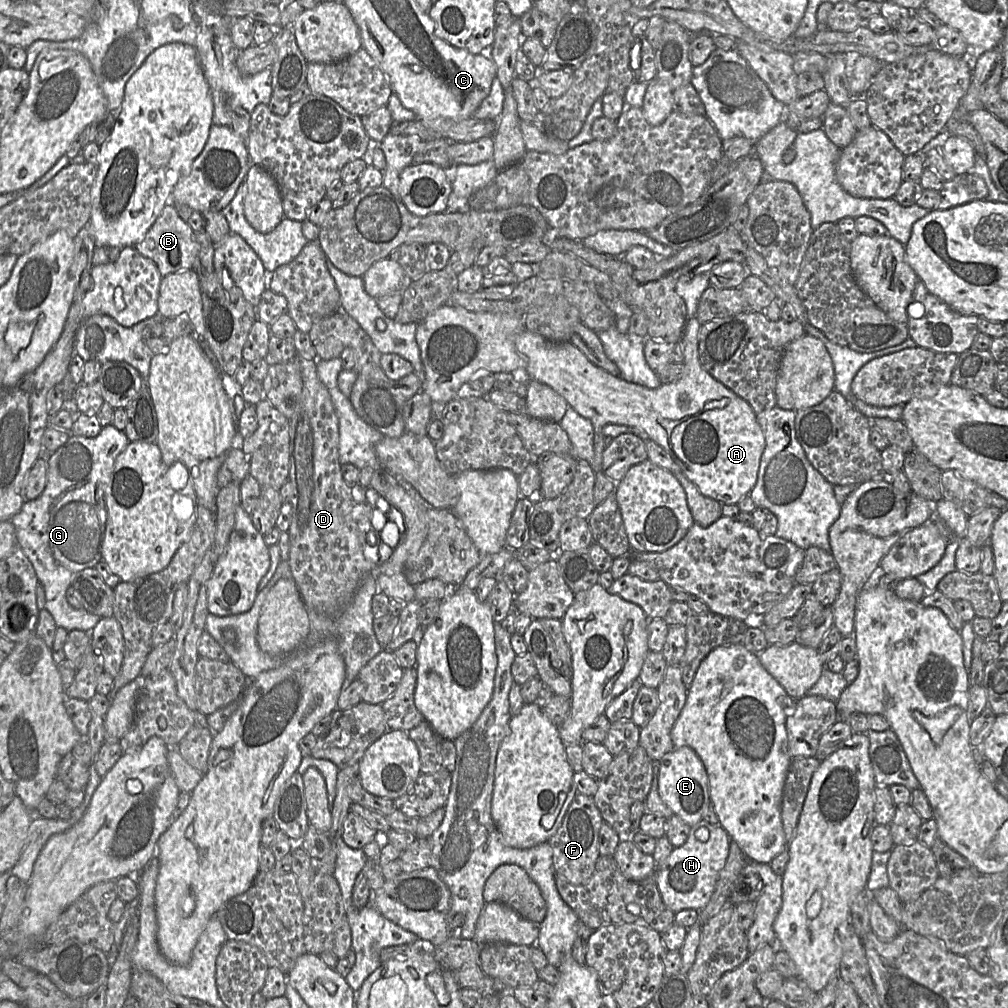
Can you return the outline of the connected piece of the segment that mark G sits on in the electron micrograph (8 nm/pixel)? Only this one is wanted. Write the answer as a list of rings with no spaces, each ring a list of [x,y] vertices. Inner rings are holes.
[[[113,425],[103,427],[99,435],[94,438],[71,433],[68,441],[55,452],[48,454],[46,458],[47,482],[42,494],[34,500],[26,501],[10,520],[15,527],[17,546],[33,565],[39,584],[44,587],[46,599],[44,609],[53,616],[57,627],[62,627],[68,632],[82,630],[90,633],[101,619],[83,608],[73,608],[66,599],[66,592],[77,573],[87,568],[95,568],[102,560],[102,545],[107,521],[105,488],[117,456],[129,443],[124,431],[118,430]]]

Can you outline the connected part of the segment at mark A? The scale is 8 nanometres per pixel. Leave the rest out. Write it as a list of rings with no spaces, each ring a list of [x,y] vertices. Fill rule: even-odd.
[[[697,318],[687,320],[683,336],[678,342],[683,355],[683,375],[677,381],[663,384],[655,389],[631,383],[610,374],[594,365],[579,348],[570,342],[553,342],[525,329],[516,336],[515,346],[527,359],[525,372],[528,378],[550,386],[563,396],[569,406],[591,421],[594,433],[601,431],[605,424],[638,428],[647,434],[648,439],[667,451],[685,477],[699,489],[701,494],[723,505],[737,504],[742,497],[749,495],[757,482],[760,460],[766,444],[765,436],[750,404],[713,378],[700,365],[698,355],[700,328],[701,323]],[[722,398],[729,399],[725,407],[705,409],[707,402]]]

